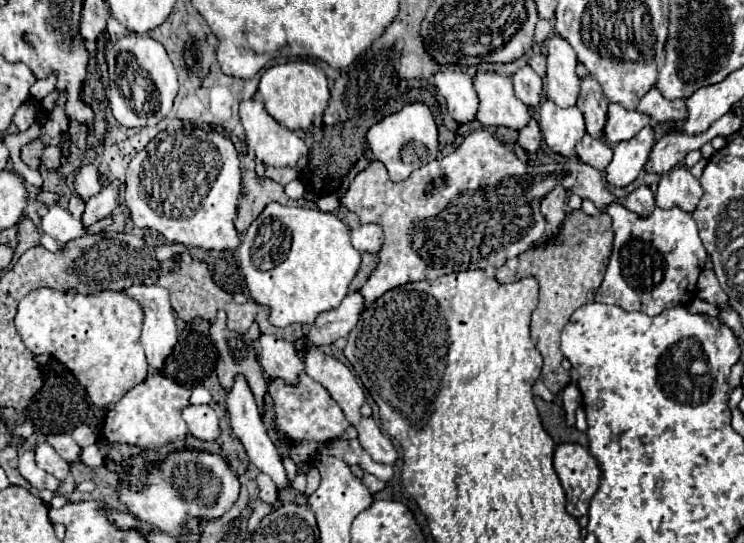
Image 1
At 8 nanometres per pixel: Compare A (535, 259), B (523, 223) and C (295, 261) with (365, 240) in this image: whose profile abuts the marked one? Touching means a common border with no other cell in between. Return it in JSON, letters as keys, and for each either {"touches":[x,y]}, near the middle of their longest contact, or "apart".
{"A":"apart","B":{"touches":[381,229]},"C":{"touches":[352,243]}}

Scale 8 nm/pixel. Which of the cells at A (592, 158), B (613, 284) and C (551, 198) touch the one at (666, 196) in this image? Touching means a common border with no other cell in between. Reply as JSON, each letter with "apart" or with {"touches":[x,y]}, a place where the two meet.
{"A":"apart","B":{"touches":[674,207]},"C":"apart"}

